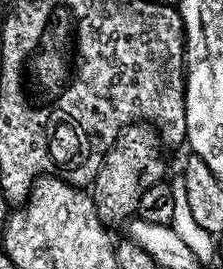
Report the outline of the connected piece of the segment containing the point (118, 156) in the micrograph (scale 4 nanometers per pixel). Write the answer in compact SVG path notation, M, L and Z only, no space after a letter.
M139 120L126 127L104 156L102 167L92 183L92 197L96 212L103 223L125 223L137 215L140 196L152 188L152 184L163 181L166 175L166 158L162 139L153 126Z

